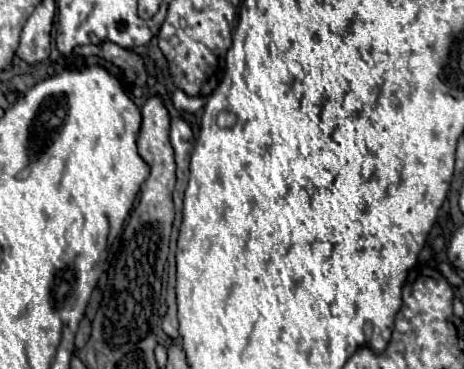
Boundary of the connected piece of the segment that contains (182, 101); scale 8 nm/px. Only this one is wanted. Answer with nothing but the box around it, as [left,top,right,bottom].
[173,89,205,113]

